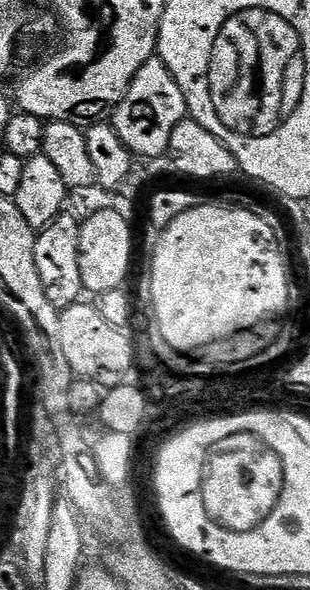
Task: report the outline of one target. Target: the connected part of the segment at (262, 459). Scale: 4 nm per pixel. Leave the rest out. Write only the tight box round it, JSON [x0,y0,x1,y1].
[198,431,286,535]

